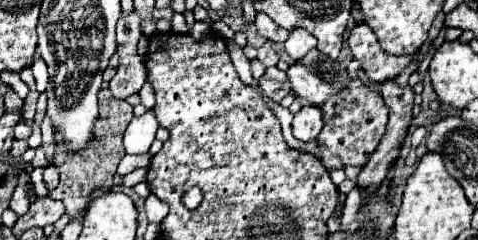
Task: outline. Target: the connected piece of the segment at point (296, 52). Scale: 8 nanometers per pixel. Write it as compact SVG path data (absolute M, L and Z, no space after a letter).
M295 27L293 31L289 31L289 39L285 41L285 51L293 57L293 61L301 59L309 49L313 49L317 45L317 39L313 35L309 35L305 29Z

